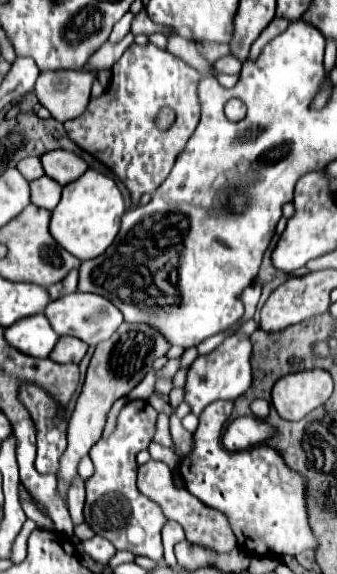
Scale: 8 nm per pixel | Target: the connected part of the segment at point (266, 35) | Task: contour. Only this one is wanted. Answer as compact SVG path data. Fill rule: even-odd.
M280 17L272 19L272 23L270 23L270 25L260 33L260 37L254 41L252 51L250 51L250 59L256 59L256 57L260 55L260 51L262 51L262 47L264 47L268 41L272 41L276 35L280 35L288 25L290 25L288 19L280 19Z

